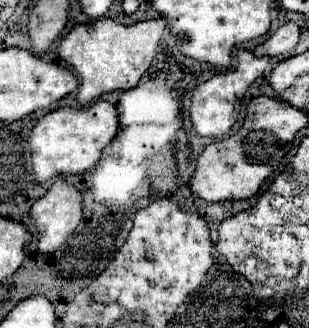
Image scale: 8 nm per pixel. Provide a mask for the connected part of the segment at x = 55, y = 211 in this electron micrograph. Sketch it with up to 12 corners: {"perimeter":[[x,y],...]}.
{"perimeter":[[62,177],[30,209],[38,253],[54,253],[82,221]]}

